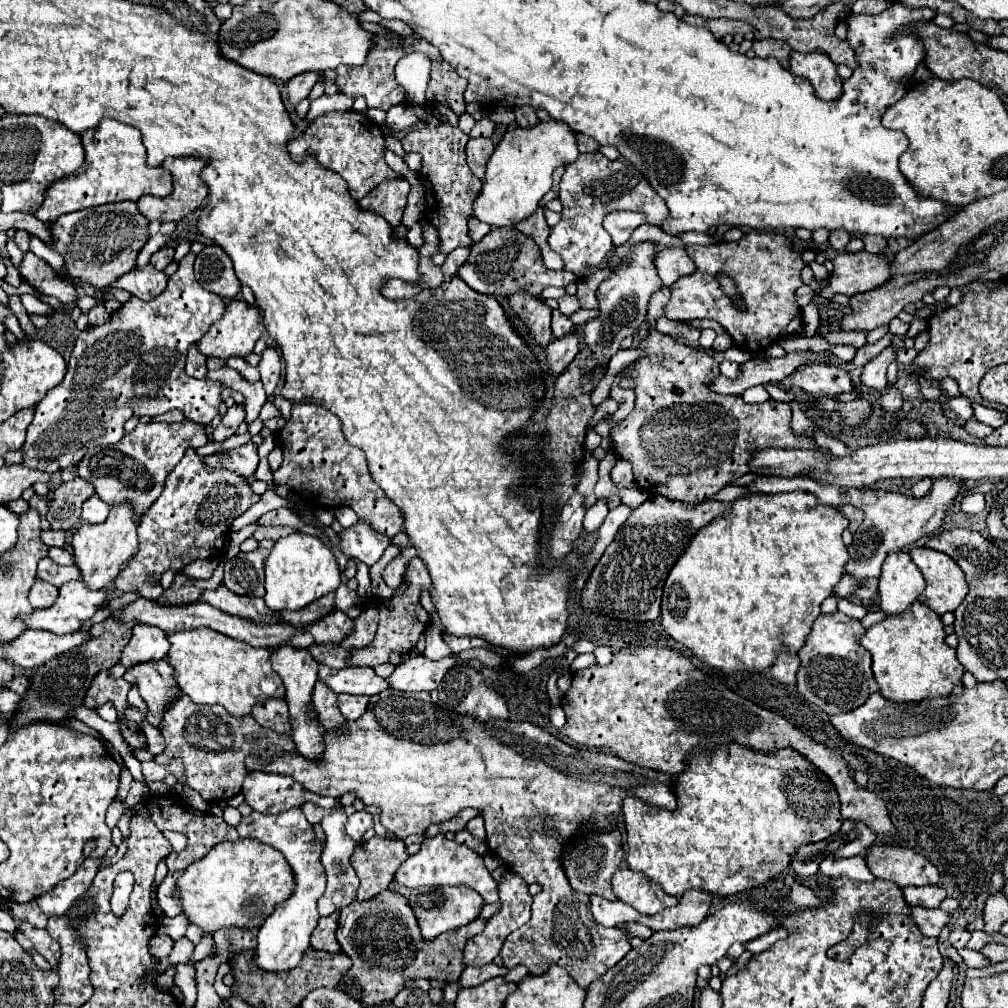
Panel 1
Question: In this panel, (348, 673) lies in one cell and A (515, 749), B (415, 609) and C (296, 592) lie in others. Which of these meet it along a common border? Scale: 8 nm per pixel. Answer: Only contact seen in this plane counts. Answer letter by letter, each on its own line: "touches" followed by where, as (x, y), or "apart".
A: touches (378, 692)
B: touches (362, 666)
C: apart

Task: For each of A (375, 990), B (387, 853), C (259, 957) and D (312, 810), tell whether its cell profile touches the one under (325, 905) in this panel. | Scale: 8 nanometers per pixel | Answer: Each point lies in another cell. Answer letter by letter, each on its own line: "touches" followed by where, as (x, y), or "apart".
A: touches (346, 906)
B: touches (355, 871)
C: touches (326, 882)
D: touches (327, 815)

